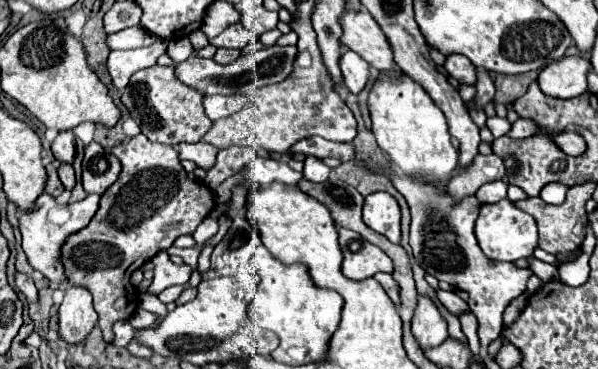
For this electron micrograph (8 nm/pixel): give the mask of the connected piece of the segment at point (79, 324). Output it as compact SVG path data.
M69 286L59 308L59 336L67 344L79 344L97 324L93 298L87 288Z

